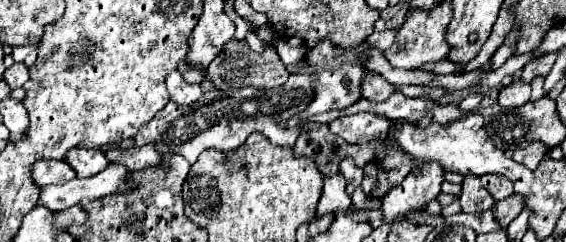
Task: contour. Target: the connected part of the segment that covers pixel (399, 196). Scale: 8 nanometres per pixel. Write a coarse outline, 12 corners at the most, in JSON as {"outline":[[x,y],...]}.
{"outline":[[423,162],[381,198],[383,222],[423,210],[439,192],[443,168]]}

